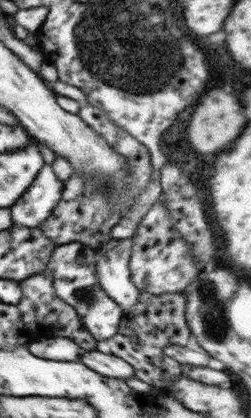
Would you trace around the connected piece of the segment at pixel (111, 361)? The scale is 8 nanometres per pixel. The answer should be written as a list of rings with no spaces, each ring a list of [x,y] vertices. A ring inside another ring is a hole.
[[[95,349],[83,352],[80,358],[85,366],[95,370],[98,374],[103,374],[103,377],[126,380],[134,376],[133,367],[111,353],[105,354]]]

